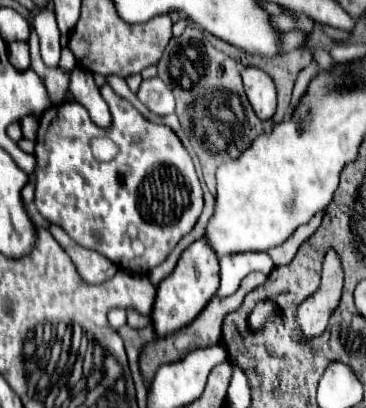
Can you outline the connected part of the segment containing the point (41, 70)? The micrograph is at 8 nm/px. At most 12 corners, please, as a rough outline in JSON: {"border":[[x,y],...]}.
{"border":[[31,30],[31,70],[45,80],[49,100],[61,104],[69,74],[47,68],[39,54],[39,38]]}

